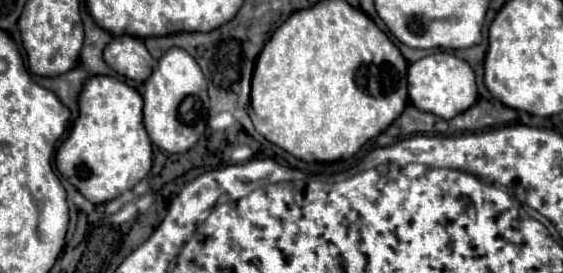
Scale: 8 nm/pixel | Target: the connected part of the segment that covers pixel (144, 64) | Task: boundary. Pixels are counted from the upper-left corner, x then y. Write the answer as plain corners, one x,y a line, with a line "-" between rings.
117,36
113,38
105,52
105,62
121,76
137,82
145,82
153,72
155,60
147,52
141,38
135,36

